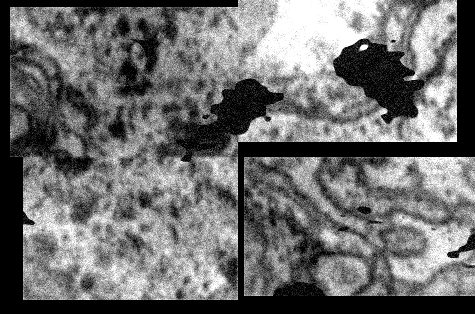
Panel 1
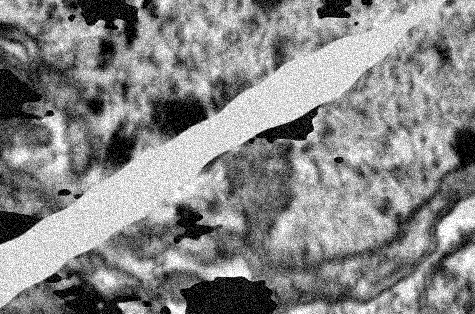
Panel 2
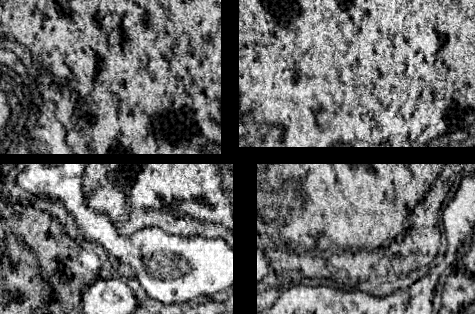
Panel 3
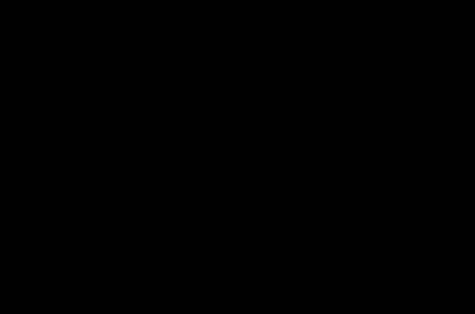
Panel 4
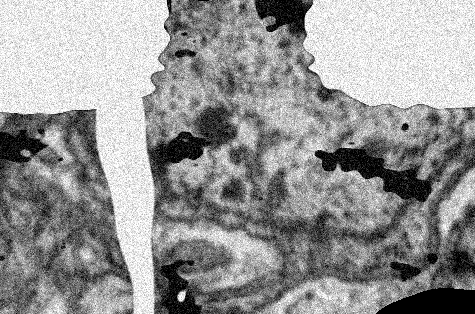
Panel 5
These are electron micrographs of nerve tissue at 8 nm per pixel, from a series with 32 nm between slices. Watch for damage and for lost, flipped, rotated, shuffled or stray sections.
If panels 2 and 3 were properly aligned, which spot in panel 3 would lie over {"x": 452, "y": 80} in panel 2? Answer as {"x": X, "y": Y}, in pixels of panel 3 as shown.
{"x": 449, "y": 63}

